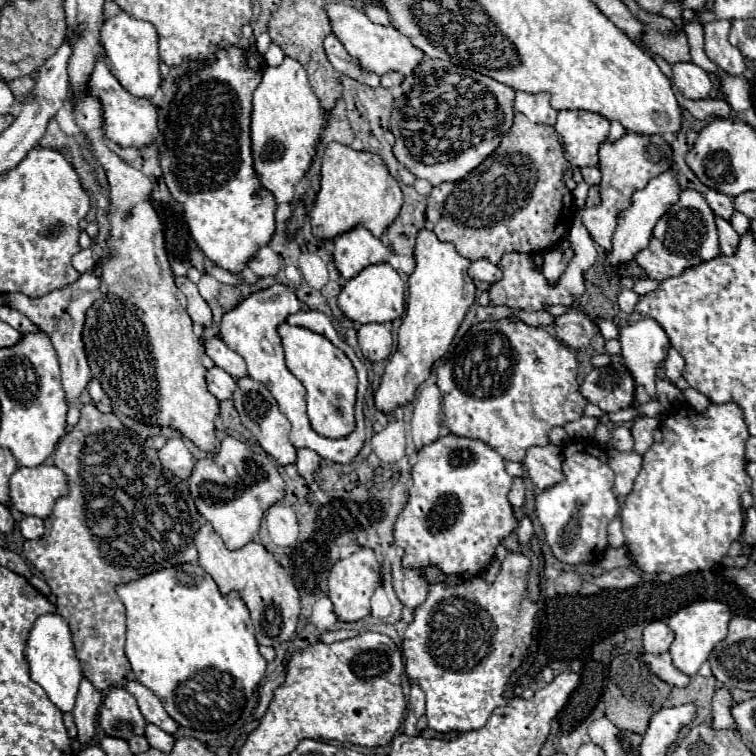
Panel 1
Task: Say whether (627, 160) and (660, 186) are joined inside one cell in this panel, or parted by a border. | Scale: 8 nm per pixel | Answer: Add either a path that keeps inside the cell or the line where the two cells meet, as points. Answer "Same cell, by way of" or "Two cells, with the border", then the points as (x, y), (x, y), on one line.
Two cells, with the border (625, 209), (632, 202), (632, 194), (635, 191), (644, 189), (651, 179), (658, 177), (661, 173), (672, 167)

